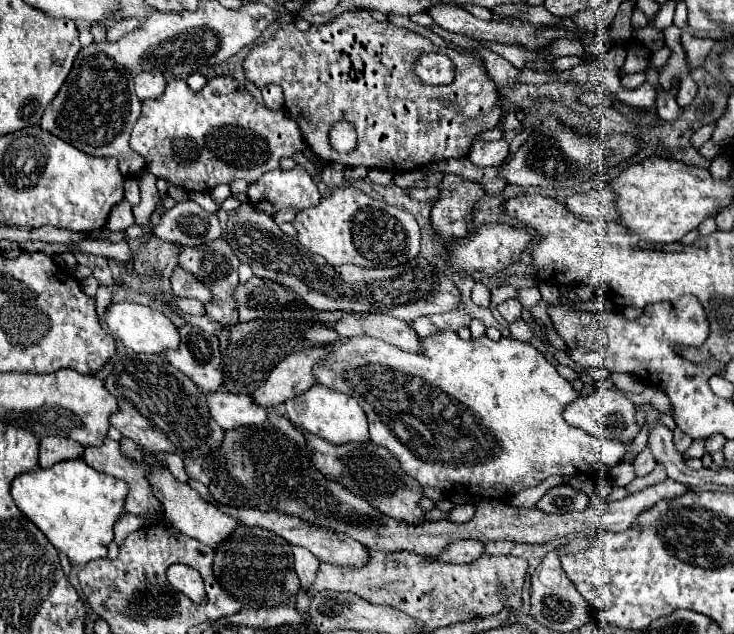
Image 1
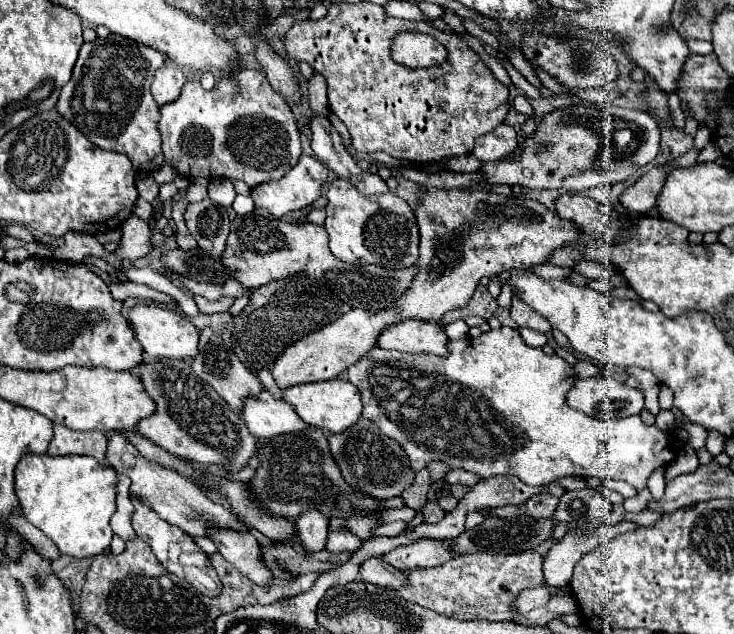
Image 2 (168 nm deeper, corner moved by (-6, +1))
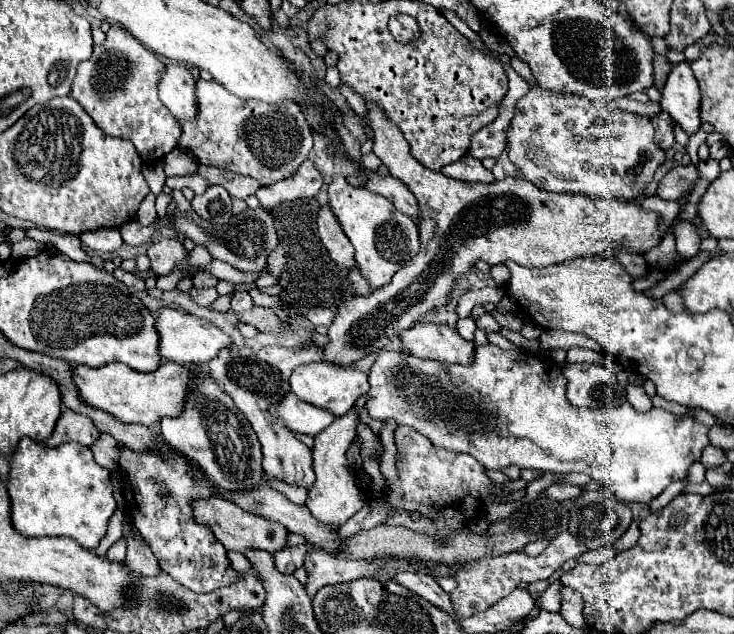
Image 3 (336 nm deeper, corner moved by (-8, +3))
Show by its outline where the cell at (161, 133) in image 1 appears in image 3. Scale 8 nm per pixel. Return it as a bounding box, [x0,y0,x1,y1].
[179,82,313,186]

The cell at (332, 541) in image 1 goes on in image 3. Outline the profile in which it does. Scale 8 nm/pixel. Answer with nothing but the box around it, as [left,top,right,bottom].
[395,572,455,616]

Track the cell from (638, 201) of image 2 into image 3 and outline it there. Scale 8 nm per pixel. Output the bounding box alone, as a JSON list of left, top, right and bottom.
[657,164,699,200]

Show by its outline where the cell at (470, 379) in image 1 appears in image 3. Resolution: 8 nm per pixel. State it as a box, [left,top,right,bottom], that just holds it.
[367,344,709,502]

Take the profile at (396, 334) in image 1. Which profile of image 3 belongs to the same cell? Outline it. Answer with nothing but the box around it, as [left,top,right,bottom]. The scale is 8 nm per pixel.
[401,324,475,364]

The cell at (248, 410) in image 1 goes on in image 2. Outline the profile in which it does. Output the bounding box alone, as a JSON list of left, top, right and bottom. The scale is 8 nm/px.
[239,390,309,438]

